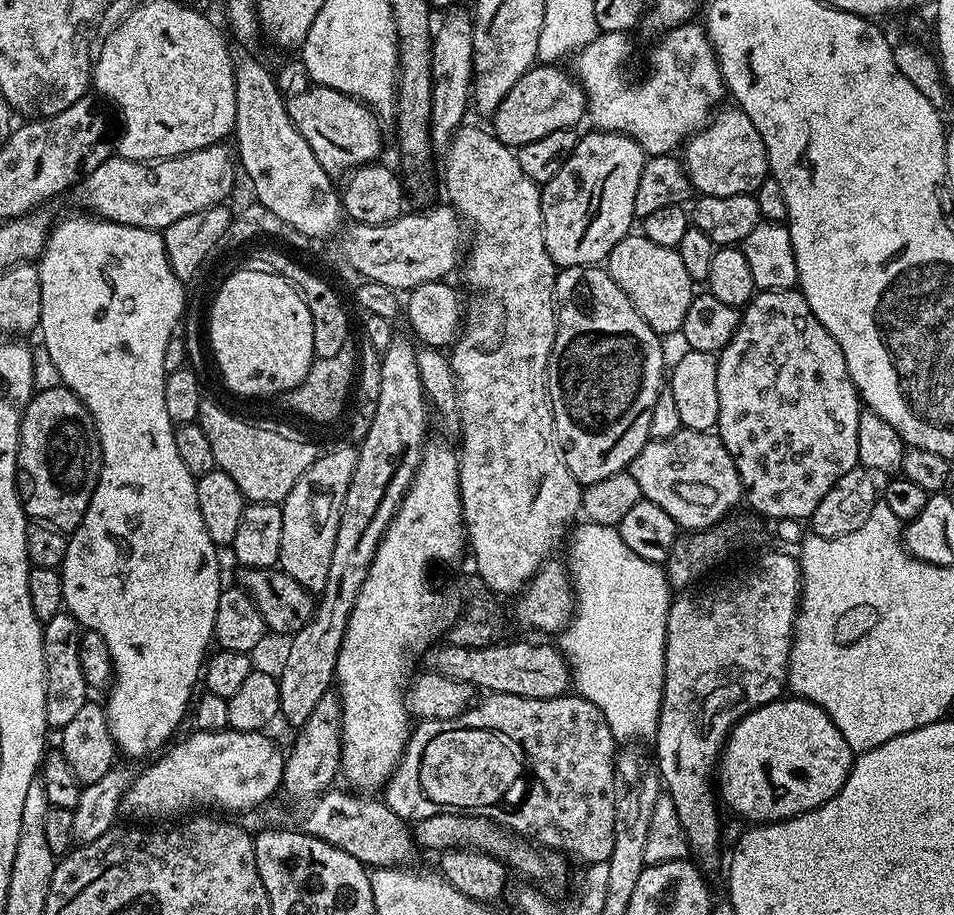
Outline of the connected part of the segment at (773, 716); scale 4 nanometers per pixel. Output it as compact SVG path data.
M781 698L761 708L755 708L750 714L746 714L733 726L731 734L728 735L728 742L724 745L722 759L718 765L718 792L725 805L728 803L742 819L748 820L744 822L751 822L753 825L770 824L773 820L789 820L792 816L801 816L804 812L814 810L825 804L830 798L834 798L834 794L838 794L842 790L842 786L852 769L854 753L851 746L846 742L846 738L842 738L838 726L834 726L831 718L818 705L811 704L809 700L803 698L791 699Z

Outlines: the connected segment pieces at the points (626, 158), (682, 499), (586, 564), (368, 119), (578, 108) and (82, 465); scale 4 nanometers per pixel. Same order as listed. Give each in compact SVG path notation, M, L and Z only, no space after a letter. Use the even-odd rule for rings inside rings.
M592 130L589 136L581 135L577 139L570 158L566 158L558 174L540 188L544 241L557 269L603 265L610 250L614 250L622 237L633 231L632 220L636 216L634 198L638 194L638 178L642 178L645 159L646 153L640 149L638 142L620 132Z
M681 427L670 438L665 440L649 439L647 446L634 458L631 469L634 482L638 482L643 499L654 502L674 518L674 522L684 530L703 530L712 528L725 519L724 516L736 503L741 503L742 489L740 475L734 466L734 458L726 450L715 431L695 432Z
M584 522L581 525L581 528L576 533L574 533L575 531L571 533L571 536L573 535L572 545L568 548L568 560L566 559L568 575L572 578L572 591L576 594L576 611L572 613L572 621L567 628L559 633L558 640L560 641L558 641L558 647L565 658L568 659L568 666L572 669L571 687L574 689L575 695L594 702L594 706L598 706L598 710L602 710L602 718L606 718L606 726L610 726L610 730L617 742L624 742L624 740L651 741L658 730L658 718L662 710L666 618L668 617L668 608L672 605L674 599L674 592L668 586L667 571L661 565L654 562L646 562L646 558L638 558L638 554L634 554L634 550L630 550L630 546L626 546L626 542L622 542L622 534L619 527L611 528L610 526L602 526L591 522Z
M312 86L309 92L300 92L293 100L289 99L287 105L296 129L306 138L310 150L314 150L314 158L318 158L329 174L347 173L379 157L376 155L380 152L380 124L375 120L373 109L355 96L333 88Z
M541 63L529 68L506 94L506 98L491 115L491 131L513 150L526 146L526 142L538 142L554 130L575 129L580 119L585 119L588 111L588 95L575 75L566 73L555 63Z
M57 386L39 390L22 409L20 418L20 447L18 449L18 468L28 475L32 485L28 488L28 496L23 497L24 515L36 522L51 524L65 533L71 534L82 522L86 510L90 506L90 498L96 489L96 480L100 477L102 449L100 439L96 437L96 427L92 415L86 406L70 389Z

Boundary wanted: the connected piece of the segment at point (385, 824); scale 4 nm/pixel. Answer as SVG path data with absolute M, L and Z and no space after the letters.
M326 791L307 805L303 831L310 836L317 836L322 842L330 842L330 846L346 850L346 854L358 858L373 869L407 865L414 851L414 843L406 821L394 814L394 810L390 810L383 799L368 800L372 798L351 791L336 791Z

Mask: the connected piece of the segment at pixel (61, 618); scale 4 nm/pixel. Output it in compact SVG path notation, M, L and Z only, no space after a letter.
M65 611L54 614L50 622L42 625L42 658L44 659L44 689L46 690L46 722L49 729L63 730L72 719L82 710L82 706L89 703L90 689L86 678L82 678L81 660L78 659L78 646L80 645L81 626L74 617Z

